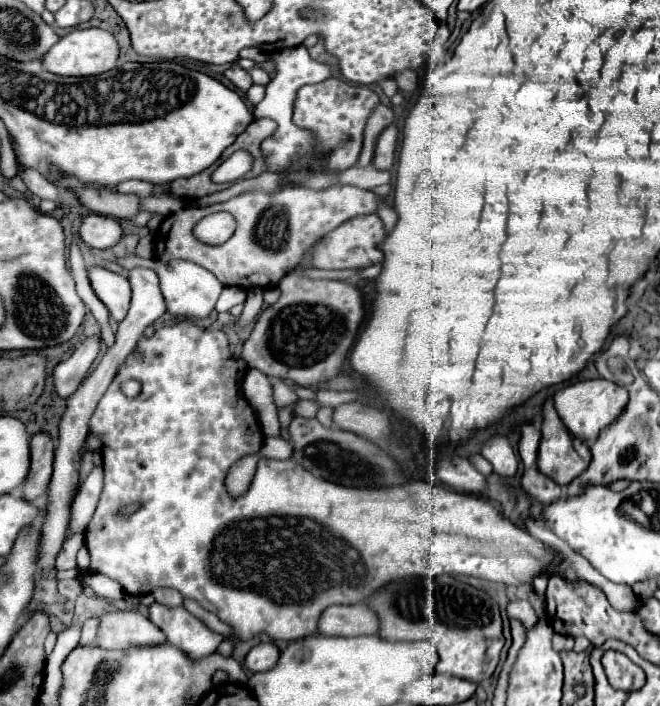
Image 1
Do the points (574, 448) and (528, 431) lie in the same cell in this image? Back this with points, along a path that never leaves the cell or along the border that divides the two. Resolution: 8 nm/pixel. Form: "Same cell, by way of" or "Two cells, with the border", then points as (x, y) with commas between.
Two cells, with the border (536, 467), (538, 449), (542, 438), (542, 432), (540, 431), (539, 426)

